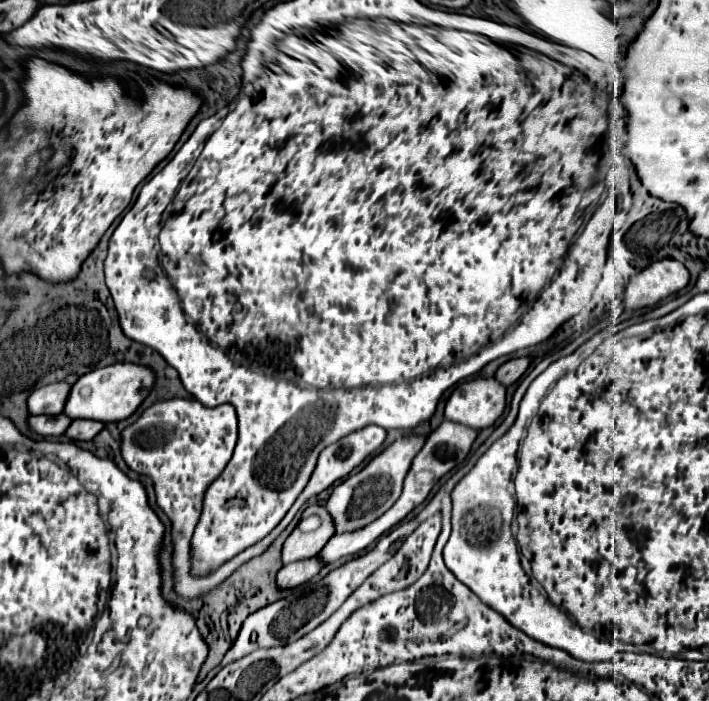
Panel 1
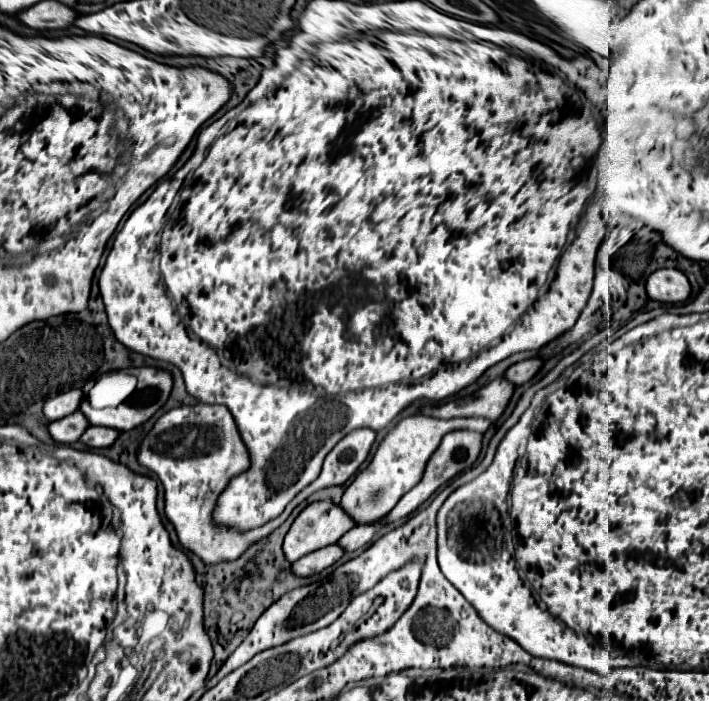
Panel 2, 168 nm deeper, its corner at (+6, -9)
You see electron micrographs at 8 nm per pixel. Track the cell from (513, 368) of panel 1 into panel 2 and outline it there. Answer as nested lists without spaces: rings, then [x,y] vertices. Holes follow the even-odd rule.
[[[538,358],[522,360],[522,362],[514,364],[514,366],[510,366],[510,368],[504,372],[504,378],[506,378],[508,382],[512,382],[514,386],[522,386],[524,382],[528,382],[528,380],[538,372],[540,366],[542,366],[542,360],[538,360]]]

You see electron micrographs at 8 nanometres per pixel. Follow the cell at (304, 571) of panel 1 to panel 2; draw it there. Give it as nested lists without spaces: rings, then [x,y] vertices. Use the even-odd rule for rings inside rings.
[[[338,544],[320,548],[318,552],[312,552],[310,556],[304,556],[304,558],[296,560],[296,562],[292,564],[292,574],[294,574],[294,576],[312,576],[312,574],[318,574],[318,572],[322,572],[324,568],[332,566],[334,562],[338,562],[342,554],[344,554],[344,552],[338,548]]]

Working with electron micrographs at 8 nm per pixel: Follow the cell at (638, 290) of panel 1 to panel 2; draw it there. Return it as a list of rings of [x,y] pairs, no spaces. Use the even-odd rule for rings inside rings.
[[[662,268],[650,274],[646,282],[646,294],[656,302],[684,302],[690,296],[690,282],[680,270]]]

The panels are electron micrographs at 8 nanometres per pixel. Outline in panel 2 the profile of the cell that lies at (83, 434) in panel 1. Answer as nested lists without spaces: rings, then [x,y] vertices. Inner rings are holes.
[[[90,426],[86,432],[80,436],[80,442],[86,444],[88,448],[106,448],[118,438],[118,432],[112,428],[100,428],[100,426]]]

